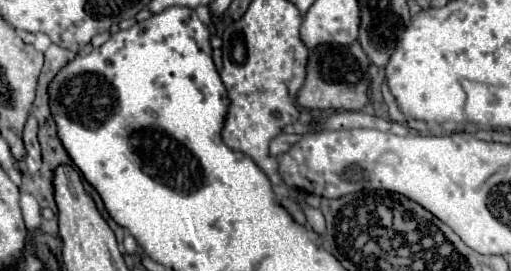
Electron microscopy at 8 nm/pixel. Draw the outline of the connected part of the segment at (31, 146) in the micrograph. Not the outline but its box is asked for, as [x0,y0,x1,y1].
[23,115,41,163]

